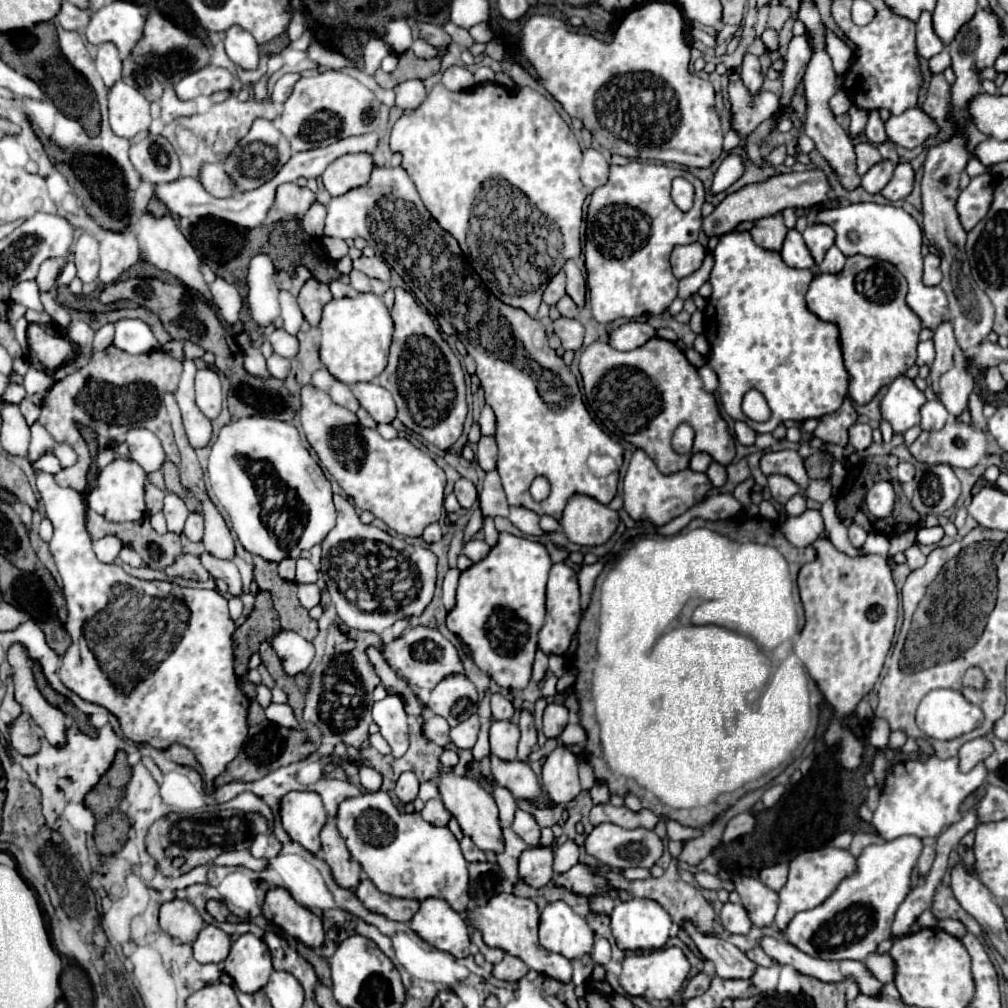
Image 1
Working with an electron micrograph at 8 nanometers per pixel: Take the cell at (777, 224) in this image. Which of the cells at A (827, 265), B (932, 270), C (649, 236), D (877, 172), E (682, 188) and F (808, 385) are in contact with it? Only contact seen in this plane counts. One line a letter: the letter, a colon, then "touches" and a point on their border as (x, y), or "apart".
A: apart
B: apart
C: apart
D: apart
E: apart
F: touches (761, 246)

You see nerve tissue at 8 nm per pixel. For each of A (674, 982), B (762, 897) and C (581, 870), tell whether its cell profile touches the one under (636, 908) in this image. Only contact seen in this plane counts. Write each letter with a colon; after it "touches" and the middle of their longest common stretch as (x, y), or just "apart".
A: touches (646, 951)
B: apart
C: touches (625, 900)

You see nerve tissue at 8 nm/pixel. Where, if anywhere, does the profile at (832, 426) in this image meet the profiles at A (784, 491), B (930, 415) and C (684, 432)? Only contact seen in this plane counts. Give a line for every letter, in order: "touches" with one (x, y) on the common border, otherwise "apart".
A: apart
B: apart
C: apart

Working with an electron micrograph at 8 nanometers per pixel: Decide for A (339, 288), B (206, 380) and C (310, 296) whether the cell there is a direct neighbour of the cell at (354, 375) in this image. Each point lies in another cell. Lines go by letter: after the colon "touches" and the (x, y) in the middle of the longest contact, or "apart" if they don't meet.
A: touches (345, 296)
B: apart
C: touches (321, 313)

